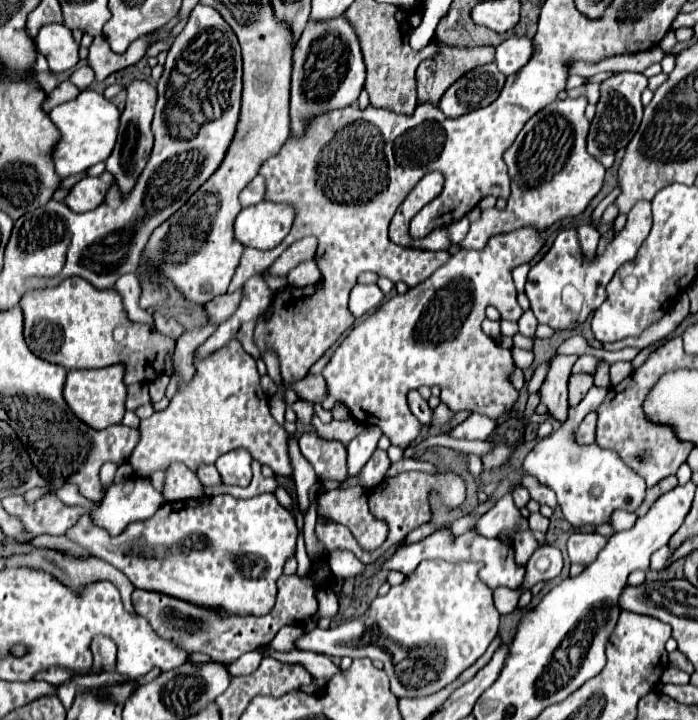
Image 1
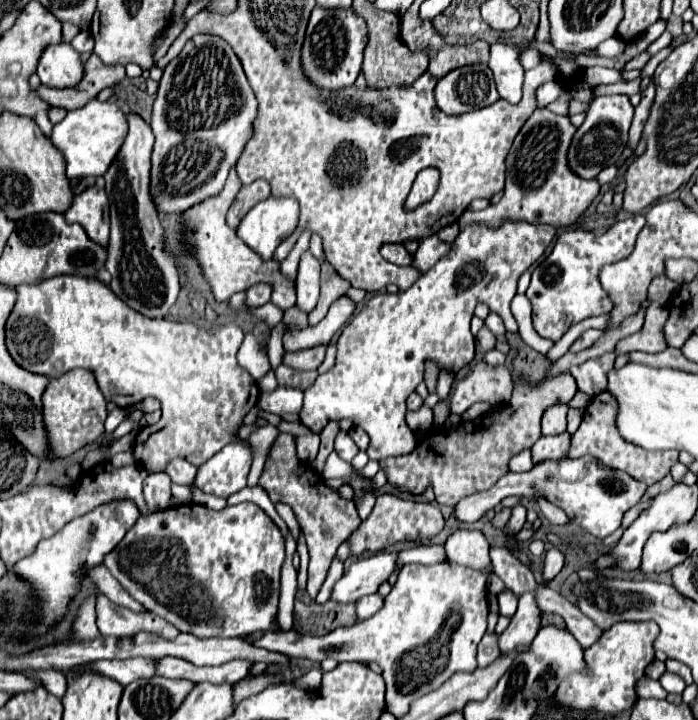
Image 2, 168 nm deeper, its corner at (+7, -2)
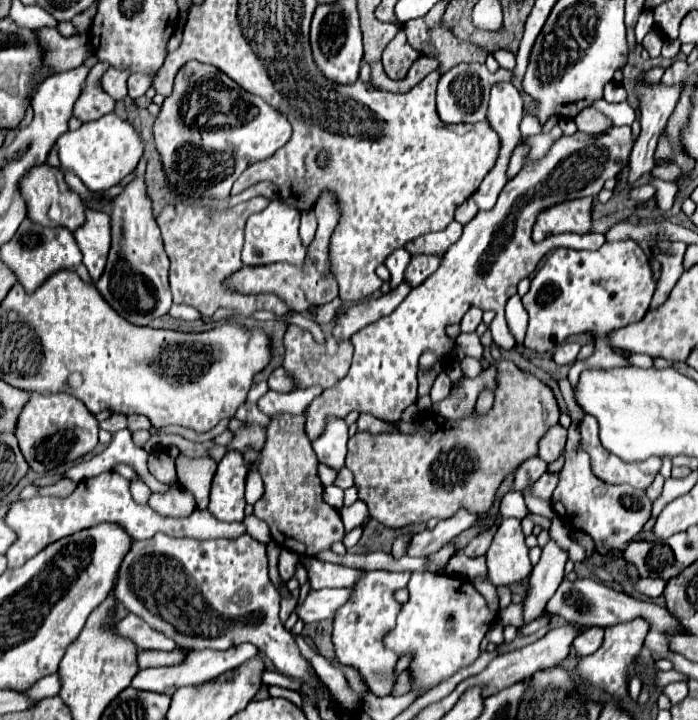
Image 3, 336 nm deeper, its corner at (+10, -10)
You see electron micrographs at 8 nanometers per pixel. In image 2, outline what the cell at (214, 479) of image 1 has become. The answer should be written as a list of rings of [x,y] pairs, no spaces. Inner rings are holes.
[[[173,458],[167,468],[165,468],[165,474],[169,474],[171,482],[175,484],[193,484],[195,480],[195,474],[197,474],[197,468],[181,458]]]

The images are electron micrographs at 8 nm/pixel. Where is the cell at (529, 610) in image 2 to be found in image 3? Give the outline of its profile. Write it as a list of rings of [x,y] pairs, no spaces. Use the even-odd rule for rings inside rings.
[[[550,540],[542,548],[542,558],[530,574],[530,588],[522,600],[524,624],[530,624],[544,612],[546,602],[554,596],[556,588],[564,578],[566,560],[568,560],[568,554],[556,542]]]

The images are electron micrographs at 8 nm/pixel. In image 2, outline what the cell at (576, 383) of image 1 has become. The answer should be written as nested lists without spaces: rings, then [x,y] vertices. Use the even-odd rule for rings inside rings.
[[[569,372],[537,384],[531,384],[525,378],[515,378],[513,396],[509,402],[499,404],[495,410],[473,422],[461,422],[453,432],[447,428],[439,430],[439,434],[431,432],[429,442],[423,438],[411,454],[401,458],[385,458],[379,466],[385,470],[387,482],[395,490],[421,496],[431,486],[439,504],[455,506],[461,498],[473,494],[475,490],[491,488],[507,472],[509,460],[521,450],[531,448],[541,437],[543,412],[553,404],[569,404],[575,392],[575,378]]]

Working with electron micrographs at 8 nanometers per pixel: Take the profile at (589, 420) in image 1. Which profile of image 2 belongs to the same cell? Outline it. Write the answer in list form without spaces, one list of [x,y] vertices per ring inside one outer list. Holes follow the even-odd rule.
[[[559,434],[559,436],[549,436],[549,438],[539,438],[533,446],[531,446],[531,456],[533,456],[533,464],[541,464],[545,460],[559,460],[565,450],[569,448],[571,436]]]

